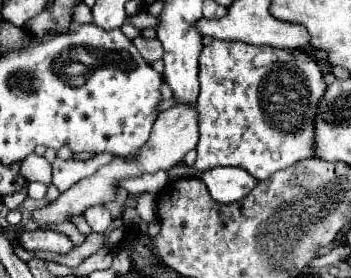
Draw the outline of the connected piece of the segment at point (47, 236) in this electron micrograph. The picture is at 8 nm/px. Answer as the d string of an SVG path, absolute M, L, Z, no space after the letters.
M30 231L16 241L26 251L48 251L54 255L66 255L74 245L68 235L58 231Z

